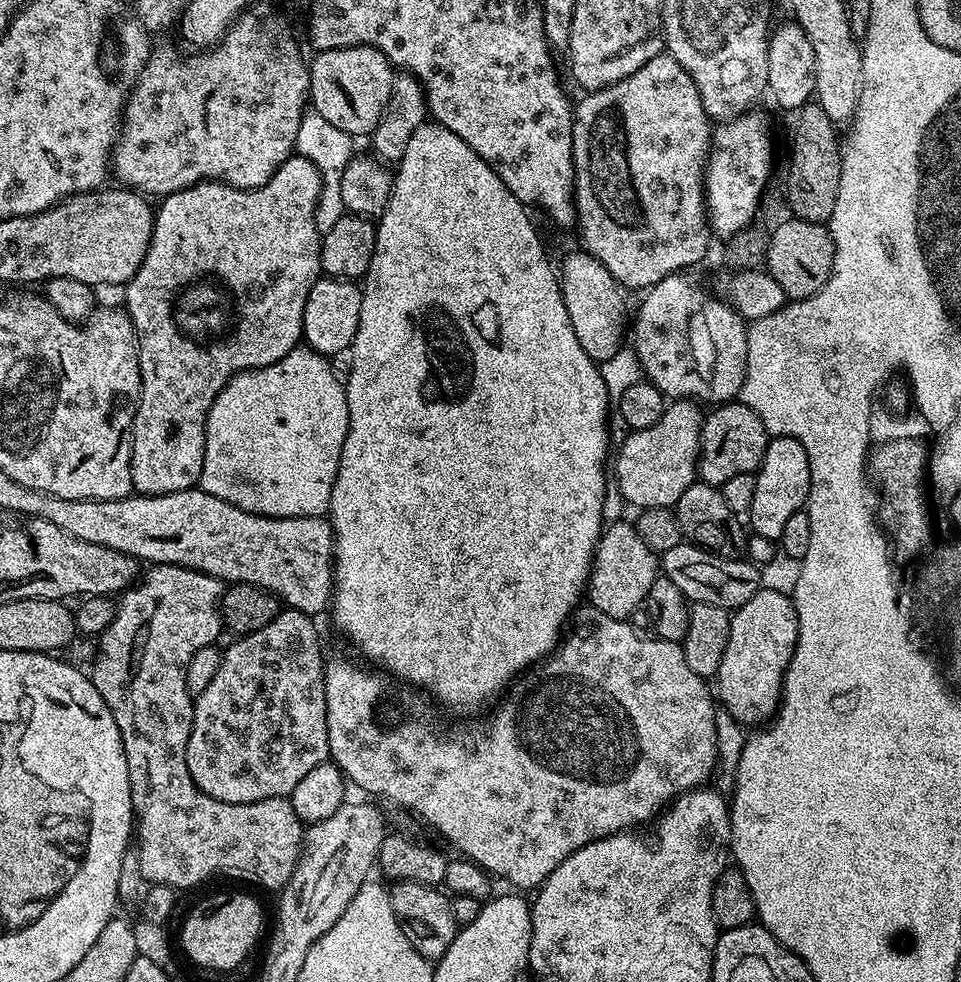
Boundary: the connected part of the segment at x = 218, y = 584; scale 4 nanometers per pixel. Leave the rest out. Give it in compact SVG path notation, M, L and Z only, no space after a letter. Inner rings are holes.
M152 564L151 567L143 573L142 579L133 584L119 597L116 604L116 616L112 620L109 628L105 628L98 637L100 649L96 652L96 661L90 667L90 675L98 694L102 694L102 702L110 706L114 714L114 722L118 722L118 730L122 734L122 746L126 754L126 766L130 774L130 790L132 791L132 811L134 813L134 832L140 836L140 849L138 855L140 858L140 869L146 877L156 878L159 872L184 872L184 884L192 888L195 884L203 882L207 876L212 876L215 872L220 872L223 868L237 868L240 872L248 872L252 880L257 880L264 888L283 889L288 883L288 879L294 874L296 864L300 860L300 854L304 847L305 825L294 814L294 806L291 799L283 796L275 796L269 800L259 800L249 804L227 804L218 802L218 798L210 798L190 778L190 770L186 766L186 742L190 742L190 730L192 729L192 709L194 707L194 697L188 693L186 686L186 670L190 666L190 658L200 648L207 648L217 643L220 632L222 633L222 617L220 614L220 601L224 598L226 591L225 585L216 576L211 576L205 572L199 572L193 568L184 568L181 564Z

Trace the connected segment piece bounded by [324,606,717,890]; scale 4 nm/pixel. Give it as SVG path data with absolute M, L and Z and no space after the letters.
M591 606L577 607L570 624L571 627L576 627L576 632L569 631L539 667L529 667L517 676L495 705L496 713L489 718L488 725L477 732L468 732L465 736L435 736L432 733L431 710L420 708L421 693L407 683L391 675L381 674L372 666L359 668L354 661L347 660L344 656L337 660L329 659L324 665L324 685L328 754L331 763L336 764L345 777L351 783L353 780L362 791L385 796L390 803L413 812L420 820L425 820L442 839L449 840L460 851L457 853L461 857L471 860L493 877L501 876L506 883L513 884L516 887L513 889L516 890L539 889L545 878L566 858L570 858L574 850L582 850L582 846L601 840L604 836L635 829L640 826L636 824L644 824L647 820L655 821L683 792L691 792L693 788L707 785L716 768L717 705L714 703L714 692L705 677L694 674L694 670L686 666L686 654L677 641L659 638L644 640L643 634L638 629L631 628L628 620L615 620Z

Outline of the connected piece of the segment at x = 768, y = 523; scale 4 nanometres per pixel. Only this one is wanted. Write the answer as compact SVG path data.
M789 436L771 437L755 477L754 502L750 513L751 531L762 538L779 541L787 520L795 512L801 511L808 502L810 462L806 458L806 450L802 442Z

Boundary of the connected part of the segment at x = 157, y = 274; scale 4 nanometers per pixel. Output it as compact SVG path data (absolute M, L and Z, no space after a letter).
M293 154L271 176L266 183L257 188L232 188L229 184L205 182L195 184L172 192L159 201L154 212L152 237L146 250L146 258L134 278L128 281L123 289L123 307L126 309L138 338L138 358L140 359L140 400L136 404L136 417L132 423L132 487L137 493L145 496L161 496L167 492L181 492L187 488L197 487L202 474L204 461L204 431L208 421L208 411L214 398L226 386L226 382L237 372L245 372L247 368L270 366L290 350L301 343L304 327L302 314L306 306L306 294L310 294L310 286L321 275L320 242L322 233L316 229L314 210L320 197L322 185L320 175L306 157Z

